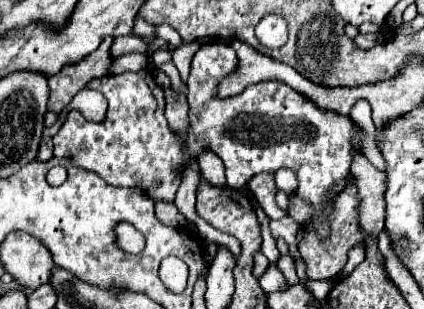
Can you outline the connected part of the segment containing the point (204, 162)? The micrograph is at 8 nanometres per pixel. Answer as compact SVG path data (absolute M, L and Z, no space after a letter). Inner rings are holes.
M204 150L197 158L203 177L213 186L226 186L225 167L212 151Z

